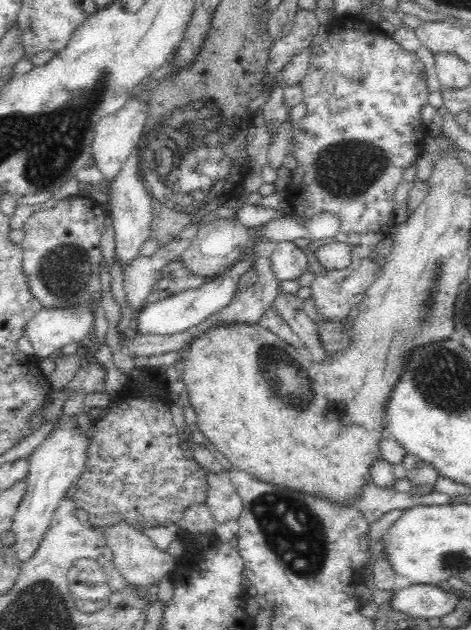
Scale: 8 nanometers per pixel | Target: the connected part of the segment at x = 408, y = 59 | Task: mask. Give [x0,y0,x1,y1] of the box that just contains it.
[287,16,428,320]

